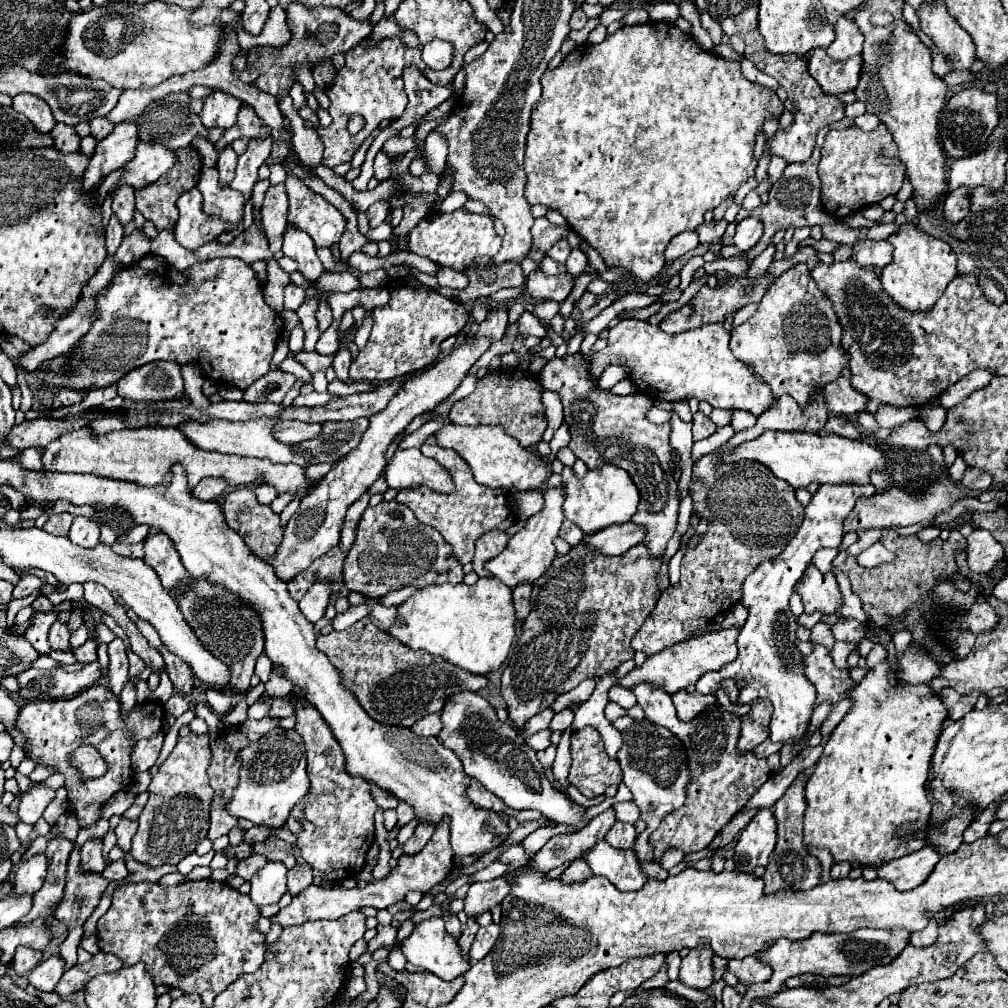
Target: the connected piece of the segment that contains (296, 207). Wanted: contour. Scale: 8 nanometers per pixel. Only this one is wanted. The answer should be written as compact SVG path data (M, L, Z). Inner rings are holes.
M287 177L285 187L289 195L287 223L307 231L317 247L335 245L345 229L345 217L301 179Z

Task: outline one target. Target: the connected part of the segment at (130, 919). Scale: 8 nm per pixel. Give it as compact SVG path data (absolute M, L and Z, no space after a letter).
M213 879L185 881L175 887L157 883L127 883L113 891L109 911L97 921L97 945L103 953L119 957L125 967L145 963L155 985L177 987L183 993L225 991L241 973L255 973L265 959L265 937L255 929L259 909L249 895L241 895L229 883Z

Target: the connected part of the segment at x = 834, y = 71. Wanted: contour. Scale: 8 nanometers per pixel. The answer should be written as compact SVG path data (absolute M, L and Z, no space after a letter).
M815 49L809 57L809 73L813 75L813 79L817 79L823 93L827 95L855 91L855 87L859 85L861 67L861 55L855 55L845 61L835 61L825 53L825 49Z

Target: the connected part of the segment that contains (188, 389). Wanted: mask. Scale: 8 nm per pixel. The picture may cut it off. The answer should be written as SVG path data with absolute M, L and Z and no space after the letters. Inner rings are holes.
M181 365L181 375L183 375L183 381L185 381L185 395L191 399L191 405L203 409L209 405L209 399L201 393L201 385L205 381L205 375L201 371L199 365Z

